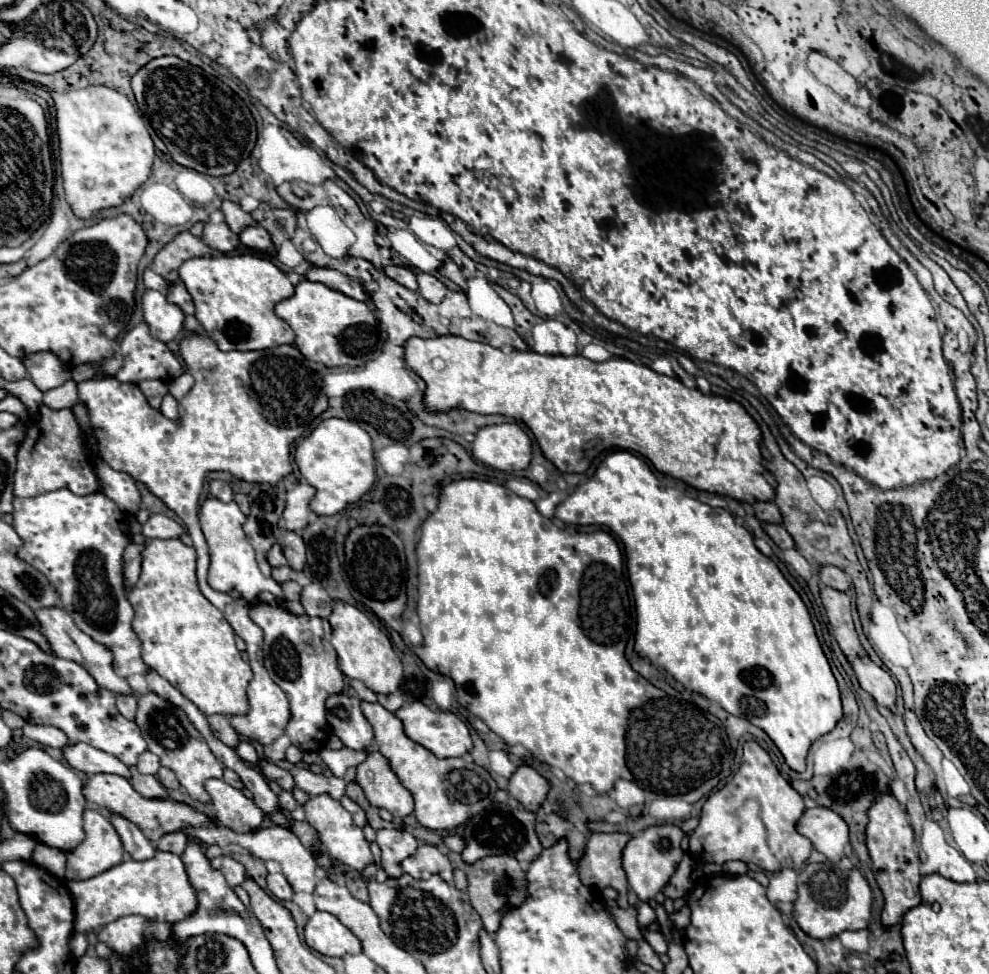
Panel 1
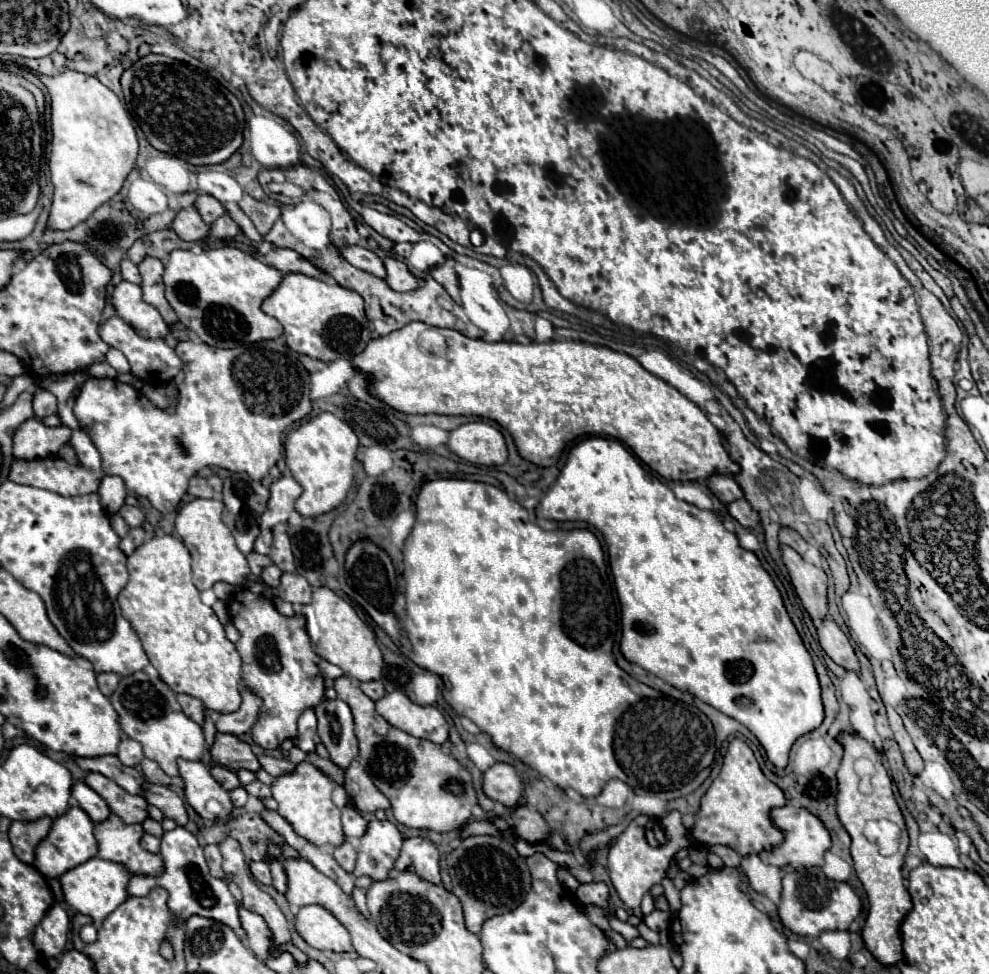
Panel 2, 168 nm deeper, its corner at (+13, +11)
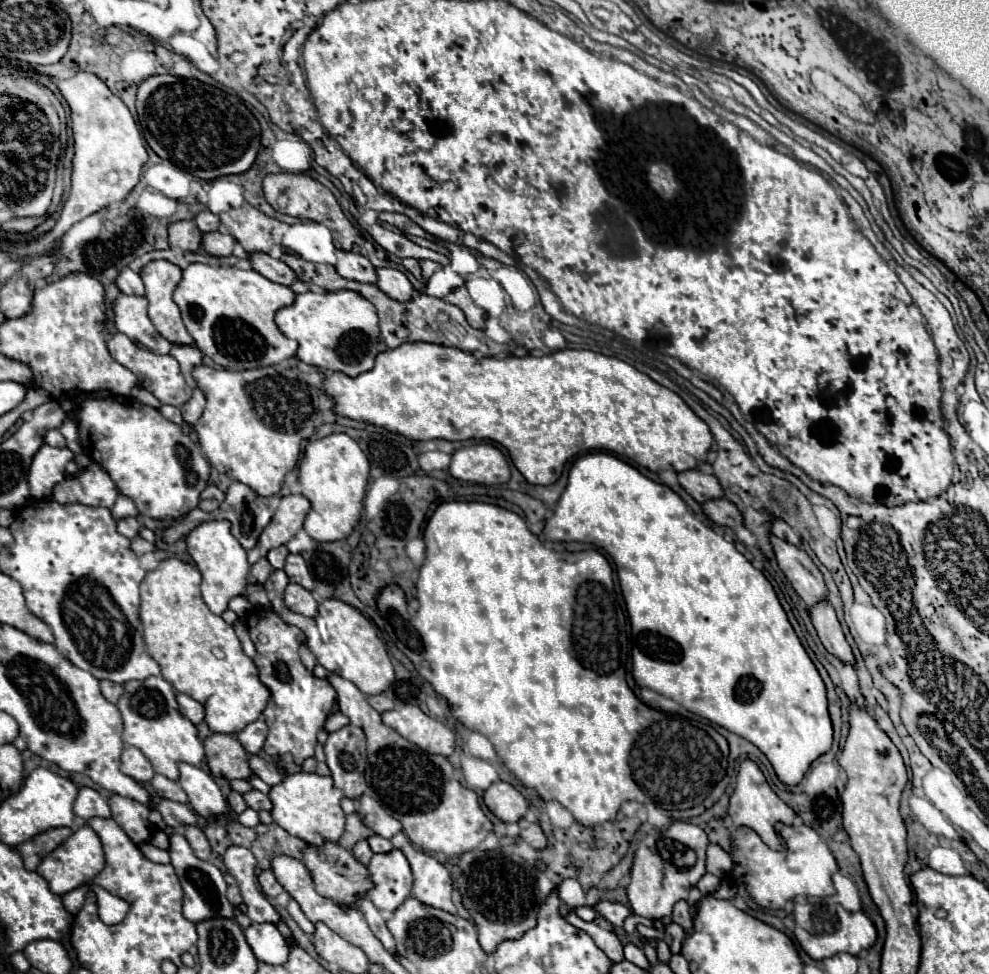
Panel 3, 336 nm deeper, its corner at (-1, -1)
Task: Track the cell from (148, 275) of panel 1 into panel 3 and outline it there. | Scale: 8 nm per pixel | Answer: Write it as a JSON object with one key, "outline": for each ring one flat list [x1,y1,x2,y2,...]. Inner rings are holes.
{"outline":[[130,268,122,270,122,274,118,274,116,286,122,294,136,294,136,296,144,294,144,284,142,284,140,276,136,272,132,272]]}

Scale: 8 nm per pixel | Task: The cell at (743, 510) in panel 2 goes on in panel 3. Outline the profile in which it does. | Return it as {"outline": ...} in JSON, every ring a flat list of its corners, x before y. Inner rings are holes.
{"outline":[[714,498,710,502,702,502,702,512,716,524,722,524,722,526,742,526,742,514,738,512,738,508,728,502,726,498]]}

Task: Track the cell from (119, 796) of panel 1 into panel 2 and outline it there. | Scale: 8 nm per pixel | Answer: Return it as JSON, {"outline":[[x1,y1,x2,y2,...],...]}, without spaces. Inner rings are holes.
{"outline":[[90,772,84,782,108,802,112,814,122,818,122,822,142,824,148,818,148,802,142,796,128,794,116,782,112,782,110,778,104,778,102,774,96,774,96,772]]}

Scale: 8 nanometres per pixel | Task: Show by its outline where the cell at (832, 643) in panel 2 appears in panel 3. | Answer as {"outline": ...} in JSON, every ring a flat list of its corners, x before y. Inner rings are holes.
{"outline":[[828,600,816,602,814,606,810,606,810,618,812,618,812,624,814,624,824,648,830,654,834,654,838,660,854,664,854,654,844,638,844,632,840,628,840,622,834,614,832,604]]}

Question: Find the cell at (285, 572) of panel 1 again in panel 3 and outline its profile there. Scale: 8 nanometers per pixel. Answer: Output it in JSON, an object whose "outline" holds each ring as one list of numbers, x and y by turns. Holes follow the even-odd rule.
{"outline":[[260,558,252,568,250,568,250,576,252,578,256,578,260,584,264,584,266,580,268,580,268,576,272,574,272,566,270,566,270,562,266,560,266,558]]}

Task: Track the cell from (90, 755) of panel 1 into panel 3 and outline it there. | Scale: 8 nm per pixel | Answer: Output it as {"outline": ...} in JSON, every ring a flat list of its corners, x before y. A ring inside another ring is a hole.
{"outline":[[154,798,154,806,162,814,164,822,168,826,172,826,174,830,180,830,188,824,190,826,198,824,194,810,188,810,186,804,180,804,180,802,174,802,174,800,164,800,164,798]]}

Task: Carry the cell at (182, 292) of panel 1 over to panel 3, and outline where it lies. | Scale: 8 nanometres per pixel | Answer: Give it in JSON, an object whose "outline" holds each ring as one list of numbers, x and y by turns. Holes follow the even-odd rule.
{"outline":[[154,260,140,270,140,278,146,288,144,296,148,300,148,318,158,334,170,344,194,346,194,340,182,324,180,310,172,300,172,292,182,280,182,270,168,260]]}

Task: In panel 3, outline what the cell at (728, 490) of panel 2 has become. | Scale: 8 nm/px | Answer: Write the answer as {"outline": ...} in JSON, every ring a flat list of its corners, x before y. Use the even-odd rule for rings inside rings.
{"outline":[[700,470,678,472,678,482,696,502,706,502,724,496,718,480,712,474,702,474]]}

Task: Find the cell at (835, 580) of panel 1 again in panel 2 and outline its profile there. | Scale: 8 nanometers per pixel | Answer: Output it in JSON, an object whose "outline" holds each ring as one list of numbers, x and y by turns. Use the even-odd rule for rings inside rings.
{"outline":[[782,528,780,530,780,542,786,544,786,546,792,546,800,556,804,556,806,550,808,550,808,544,804,542,804,538,798,532,790,530,790,528]]}

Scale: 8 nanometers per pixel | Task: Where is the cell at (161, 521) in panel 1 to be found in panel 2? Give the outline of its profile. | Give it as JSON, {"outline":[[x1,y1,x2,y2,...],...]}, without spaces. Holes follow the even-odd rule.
{"outline":[[122,506,120,514,130,528,140,528,146,522,146,514,138,506]]}

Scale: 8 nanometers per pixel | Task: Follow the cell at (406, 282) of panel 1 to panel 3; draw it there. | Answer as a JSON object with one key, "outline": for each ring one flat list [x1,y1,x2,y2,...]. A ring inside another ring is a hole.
{"outline":[[338,250,338,262,336,262,334,268,338,270,338,274,342,278,356,280,356,282,368,282,368,284,376,282,376,270,374,270,374,266,370,264,368,258,364,258,358,252]]}

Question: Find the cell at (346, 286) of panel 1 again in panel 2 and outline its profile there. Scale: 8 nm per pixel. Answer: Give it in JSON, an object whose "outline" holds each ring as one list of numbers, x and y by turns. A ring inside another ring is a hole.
{"outline":[[274,248,270,254,264,256,264,260,278,268,282,274,290,274,290,272,302,272,314,278,320,278,324,272,318,266,312,266,312,262,308,262,306,258,302,258,298,252,294,250,286,250,286,248]]}

